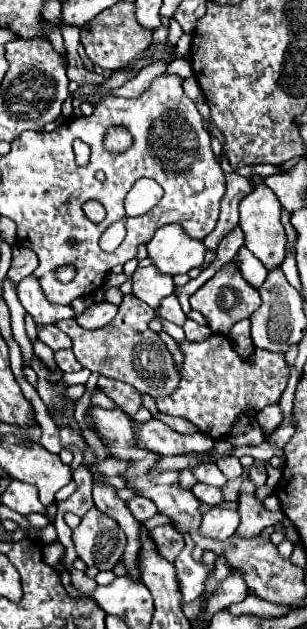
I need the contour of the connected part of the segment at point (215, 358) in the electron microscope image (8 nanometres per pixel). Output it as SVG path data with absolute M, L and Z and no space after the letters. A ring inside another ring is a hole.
M215 333L201 343L185 339L177 343L177 347L183 353L183 363L175 365L181 381L171 395L155 397L153 401L161 413L183 417L213 439L229 437L233 425L239 423L243 415L275 405L287 387L289 365L283 353L255 349L251 359L241 359L229 337Z

